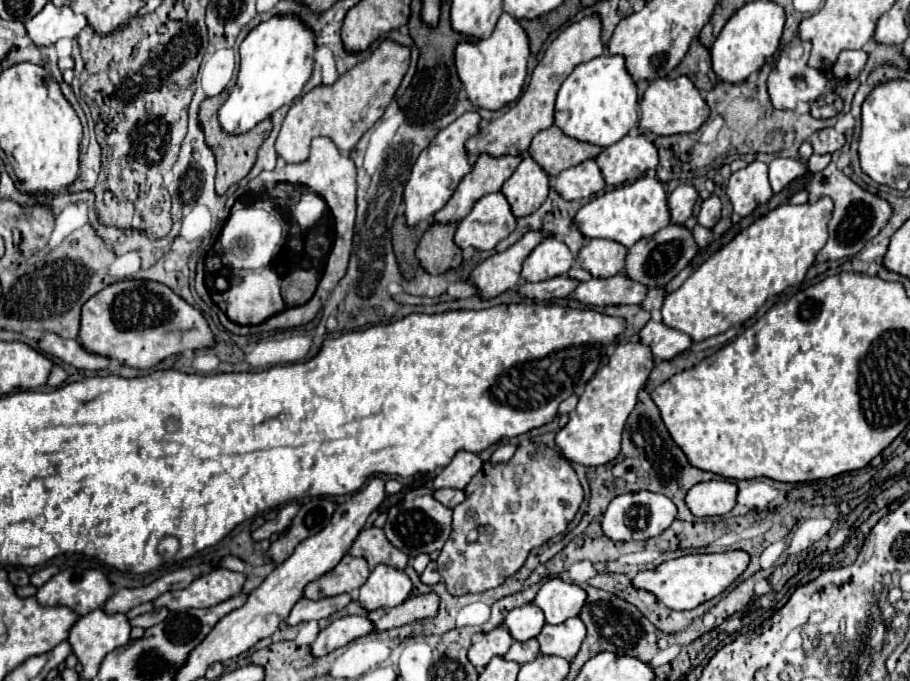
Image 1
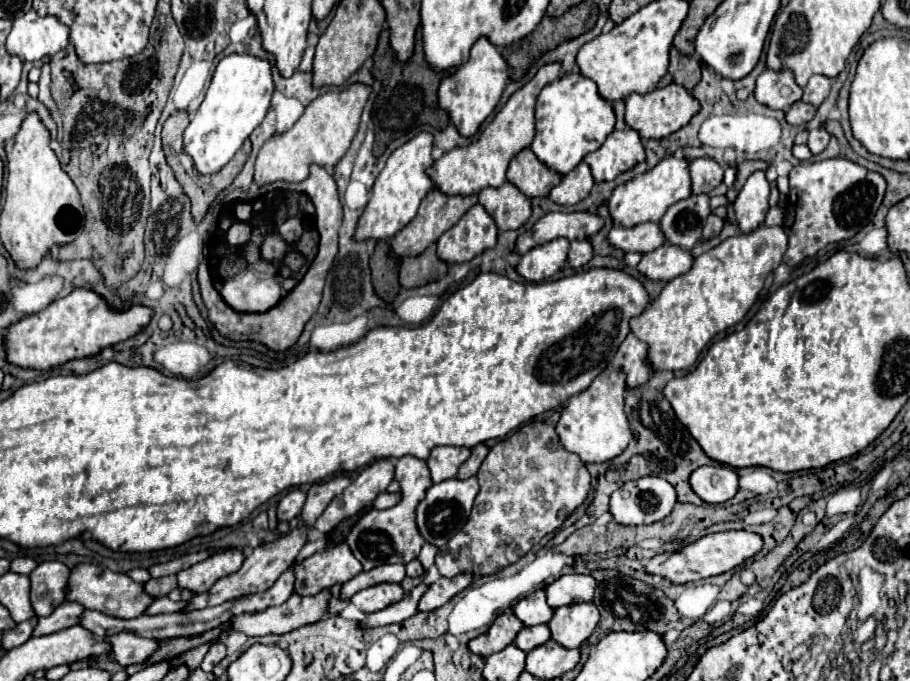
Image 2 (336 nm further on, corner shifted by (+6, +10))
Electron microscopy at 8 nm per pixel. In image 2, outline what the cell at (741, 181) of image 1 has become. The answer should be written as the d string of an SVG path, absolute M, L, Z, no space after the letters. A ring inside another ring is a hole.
M762 170L754 172L742 190L738 192L734 200L736 220L742 232L752 232L764 222L766 210L768 210L768 196L770 196L770 184Z

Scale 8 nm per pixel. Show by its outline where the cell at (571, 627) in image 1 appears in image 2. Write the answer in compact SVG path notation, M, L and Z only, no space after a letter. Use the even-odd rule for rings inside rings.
M570 604L554 610L548 628L552 632L552 640L556 640L564 648L580 648L586 638L594 632L600 620L598 608L588 604Z

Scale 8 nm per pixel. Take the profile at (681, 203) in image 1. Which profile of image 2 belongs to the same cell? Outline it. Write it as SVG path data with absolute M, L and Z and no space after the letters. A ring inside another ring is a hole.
M696 158L690 162L692 194L708 194L722 182L724 168L712 158Z

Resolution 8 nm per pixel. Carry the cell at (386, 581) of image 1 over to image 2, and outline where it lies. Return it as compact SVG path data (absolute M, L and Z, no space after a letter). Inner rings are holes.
M382 582L382 584L376 584L376 586L370 586L370 588L364 588L360 592L356 592L350 602L370 614L370 612L376 612L376 610L382 610L386 608L388 604L394 604L398 602L400 598L404 596L404 590L400 588L400 584L394 584L394 582Z

